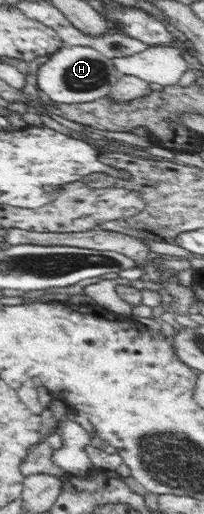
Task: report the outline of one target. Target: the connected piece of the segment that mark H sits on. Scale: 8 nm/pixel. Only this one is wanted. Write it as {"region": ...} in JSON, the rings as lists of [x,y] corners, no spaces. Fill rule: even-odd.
{"region":[[[64,46],[50,55],[48,62],[39,66],[37,83],[39,90],[48,94],[53,102],[82,104],[107,96],[122,75],[110,58],[92,47]]]}

